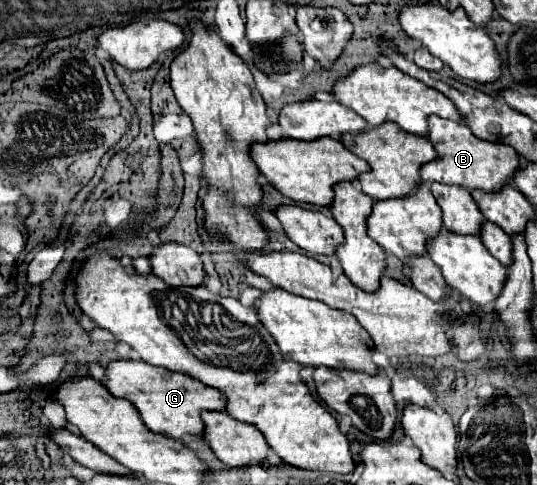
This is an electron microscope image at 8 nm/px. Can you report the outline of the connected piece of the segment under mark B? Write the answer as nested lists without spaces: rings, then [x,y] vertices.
[[[429,117],[429,139],[439,153],[439,161],[429,161],[419,169],[423,183],[447,183],[447,185],[461,185],[465,189],[483,189],[483,191],[497,191],[505,181],[511,181],[513,173],[519,167],[519,155],[509,145],[499,145],[499,141],[479,141],[471,133],[469,127],[457,121],[447,121],[441,117]]]

